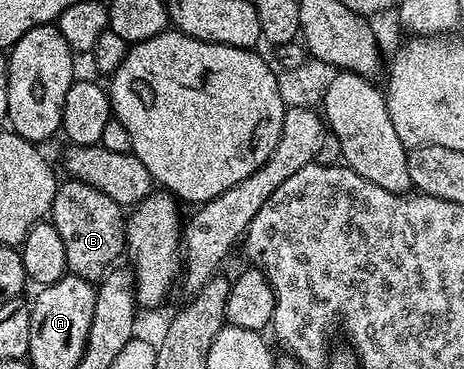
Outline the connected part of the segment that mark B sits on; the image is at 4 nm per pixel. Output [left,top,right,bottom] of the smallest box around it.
[50,180,126,284]

